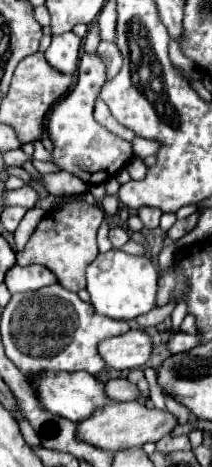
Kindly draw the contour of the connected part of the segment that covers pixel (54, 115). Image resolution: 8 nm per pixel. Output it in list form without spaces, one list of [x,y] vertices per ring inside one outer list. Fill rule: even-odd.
[[[83,53],[75,87],[67,97],[63,97],[63,101],[57,101],[53,105],[47,117],[47,135],[55,143],[53,163],[77,175],[89,185],[99,185],[109,177],[117,175],[121,169],[129,165],[129,159],[133,157],[133,145],[125,139],[119,139],[115,133],[105,129],[93,117],[95,101],[101,85],[105,83],[105,77],[107,77],[105,61],[97,53]]]

